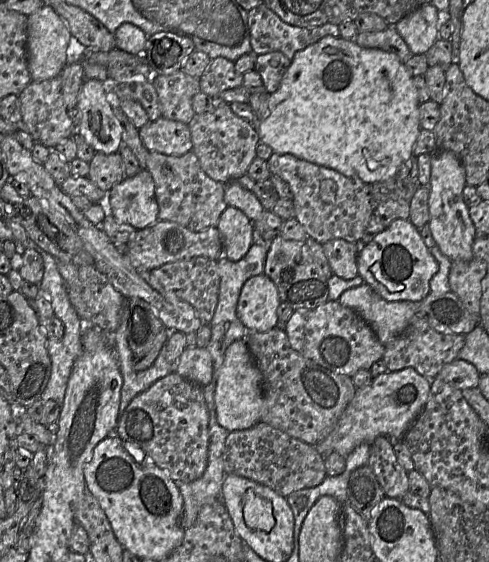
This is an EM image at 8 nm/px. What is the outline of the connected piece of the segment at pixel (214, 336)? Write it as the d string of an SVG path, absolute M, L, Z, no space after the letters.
M254 229L254 244L243 259L233 262L222 256L217 260L220 280L219 296L214 316L208 324L208 327L211 330L210 341L205 347L212 357L214 370L219 369L222 366L224 362L224 353L234 341L246 341L247 339L249 332L236 314L237 302L245 282L252 277L264 273L265 260L269 247L270 243L261 239L257 230Z

